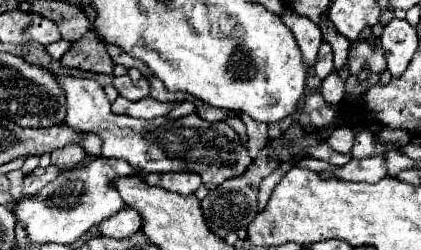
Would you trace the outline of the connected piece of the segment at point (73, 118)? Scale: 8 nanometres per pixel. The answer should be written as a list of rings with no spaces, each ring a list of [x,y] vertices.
[[[56,76],[56,80],[68,98],[66,124],[82,132],[98,134],[104,142],[102,156],[106,158],[122,158],[144,172],[196,172],[202,176],[204,184],[216,186],[228,178],[242,176],[252,164],[242,138],[226,122],[208,122],[196,114],[178,120],[164,116],[152,120],[118,116],[112,114],[110,100],[98,82],[78,80],[72,76]]]

